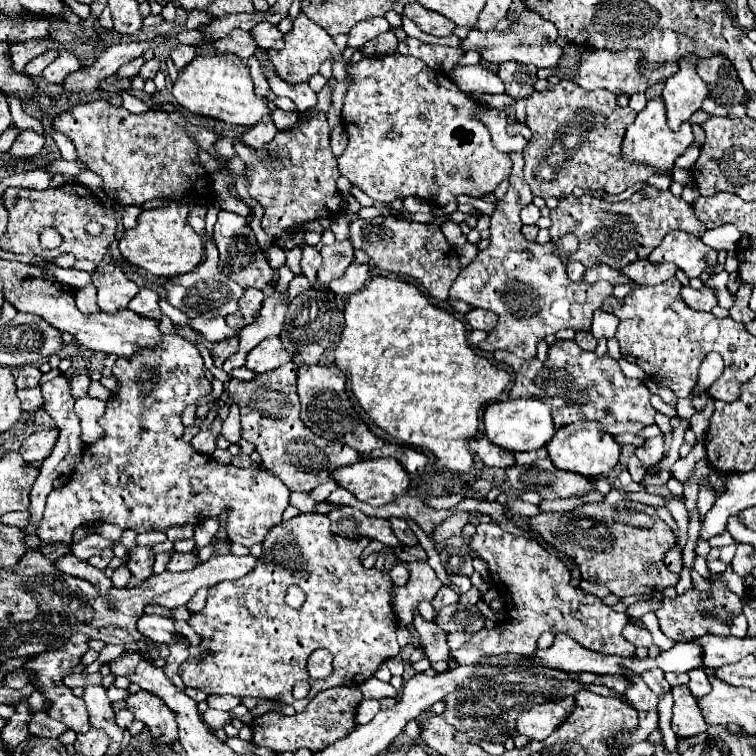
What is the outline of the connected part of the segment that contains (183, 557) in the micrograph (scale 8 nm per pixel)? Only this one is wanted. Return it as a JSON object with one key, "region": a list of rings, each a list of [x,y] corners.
{"region":[[[174,552],[170,562],[166,564],[166,570],[168,572],[184,572],[184,570],[194,568],[194,566],[196,566],[196,556],[194,554],[190,554],[190,552],[186,552],[186,554]]]}

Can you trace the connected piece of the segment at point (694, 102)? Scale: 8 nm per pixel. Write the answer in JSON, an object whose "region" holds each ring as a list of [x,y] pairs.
{"region":[[[686,56],[680,60],[680,70],[670,76],[662,90],[662,102],[666,106],[668,126],[676,132],[682,122],[686,122],[696,110],[700,110],[702,100],[708,94],[708,86],[698,78],[694,70],[696,56]]]}

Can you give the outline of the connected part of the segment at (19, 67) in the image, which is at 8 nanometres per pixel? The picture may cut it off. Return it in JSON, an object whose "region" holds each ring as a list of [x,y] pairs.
{"region":[[[48,38],[44,40],[28,40],[28,42],[18,42],[18,44],[12,44],[12,68],[14,72],[22,72],[26,62],[34,58],[36,52],[44,52],[50,48],[50,42]]]}

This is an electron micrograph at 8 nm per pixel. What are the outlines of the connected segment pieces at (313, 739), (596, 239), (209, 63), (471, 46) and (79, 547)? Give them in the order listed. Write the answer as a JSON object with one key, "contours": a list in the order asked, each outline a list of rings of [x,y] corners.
{"contours":[[[[354,686],[322,690],[310,700],[306,710],[300,714],[286,716],[286,714],[270,712],[264,716],[256,716],[252,720],[252,742],[256,746],[266,746],[274,752],[296,752],[298,748],[308,748],[310,752],[318,752],[330,746],[332,742],[336,742],[338,738],[346,736],[348,732],[352,732],[352,728],[356,726],[352,716],[360,700],[362,700],[362,694]]],[[[644,186],[628,200],[614,204],[594,198],[592,194],[584,194],[580,198],[570,194],[562,198],[560,204],[550,212],[550,220],[552,242],[560,240],[566,234],[578,236],[580,248],[568,254],[568,262],[582,262],[586,268],[608,264],[616,270],[622,270],[626,264],[646,258],[672,230],[684,230],[694,236],[702,236],[706,232],[706,226],[696,218],[692,204],[674,196],[670,190],[662,192],[654,186]]],[[[196,56],[180,72],[178,82],[172,86],[172,94],[188,112],[236,126],[254,126],[270,112],[268,100],[254,90],[248,66],[236,56]]],[[[524,10],[518,20],[498,32],[498,30],[478,30],[478,28],[472,28],[468,32],[466,38],[460,40],[460,48],[462,50],[476,50],[482,60],[486,62],[506,62],[506,60],[514,60],[514,62],[520,62],[520,64],[532,64],[536,68],[550,68],[550,70],[558,70],[558,64],[560,64],[560,58],[564,56],[564,48],[560,48],[556,42],[554,42],[554,24],[544,20],[538,12],[532,12],[532,10]]],[[[92,532],[92,534],[84,536],[80,542],[74,542],[74,544],[72,544],[72,554],[74,554],[76,558],[80,558],[80,560],[88,560],[90,556],[100,554],[100,552],[102,552],[106,546],[110,546],[110,544],[112,544],[112,542],[108,542],[104,536]]]]}

